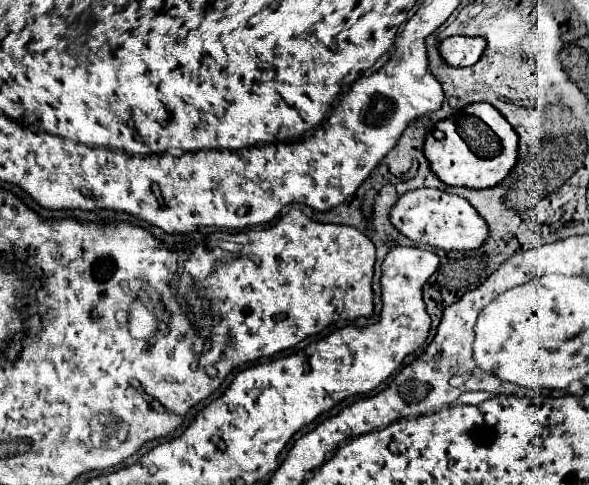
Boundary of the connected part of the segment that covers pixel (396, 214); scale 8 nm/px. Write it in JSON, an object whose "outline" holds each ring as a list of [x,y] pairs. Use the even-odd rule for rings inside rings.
{"outline":[[[415,189],[407,191],[397,199],[389,211],[389,221],[393,227],[409,237],[411,241],[433,245],[445,251],[471,251],[483,245],[487,239],[487,223],[463,197],[451,195],[441,189]]]}

